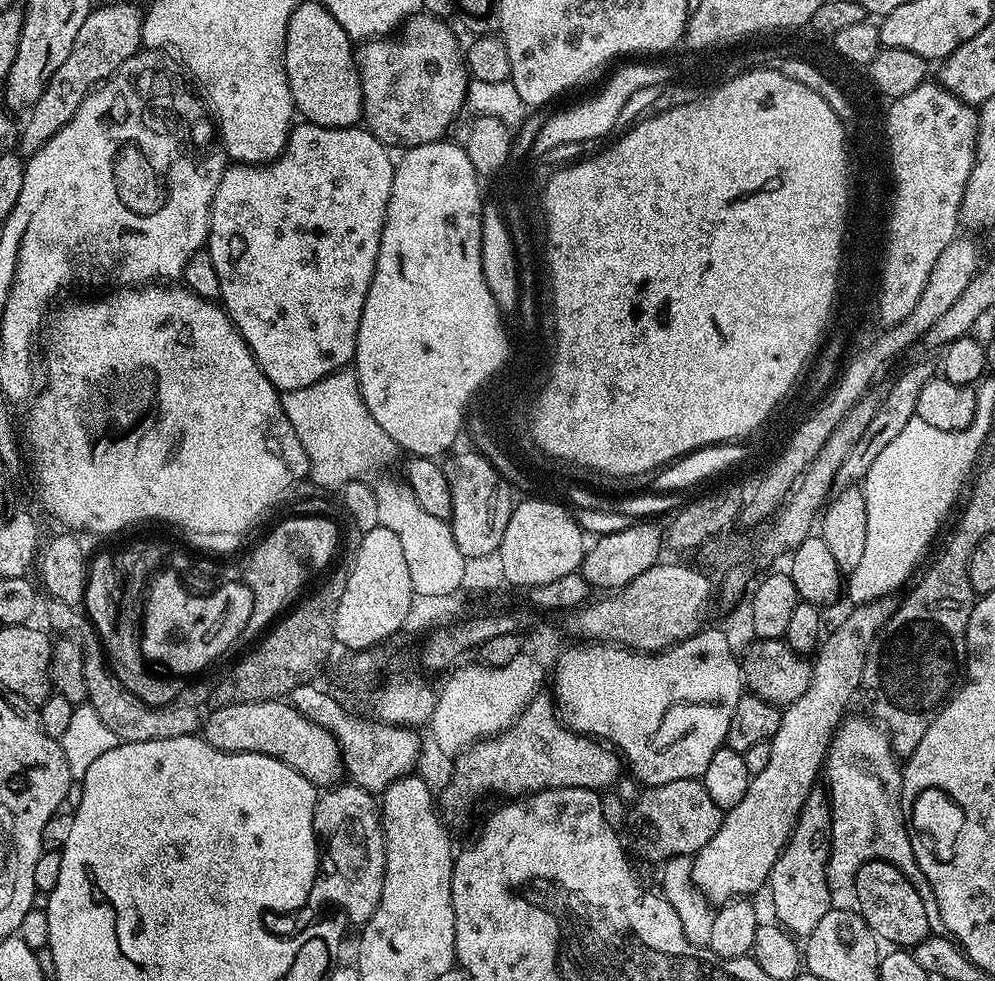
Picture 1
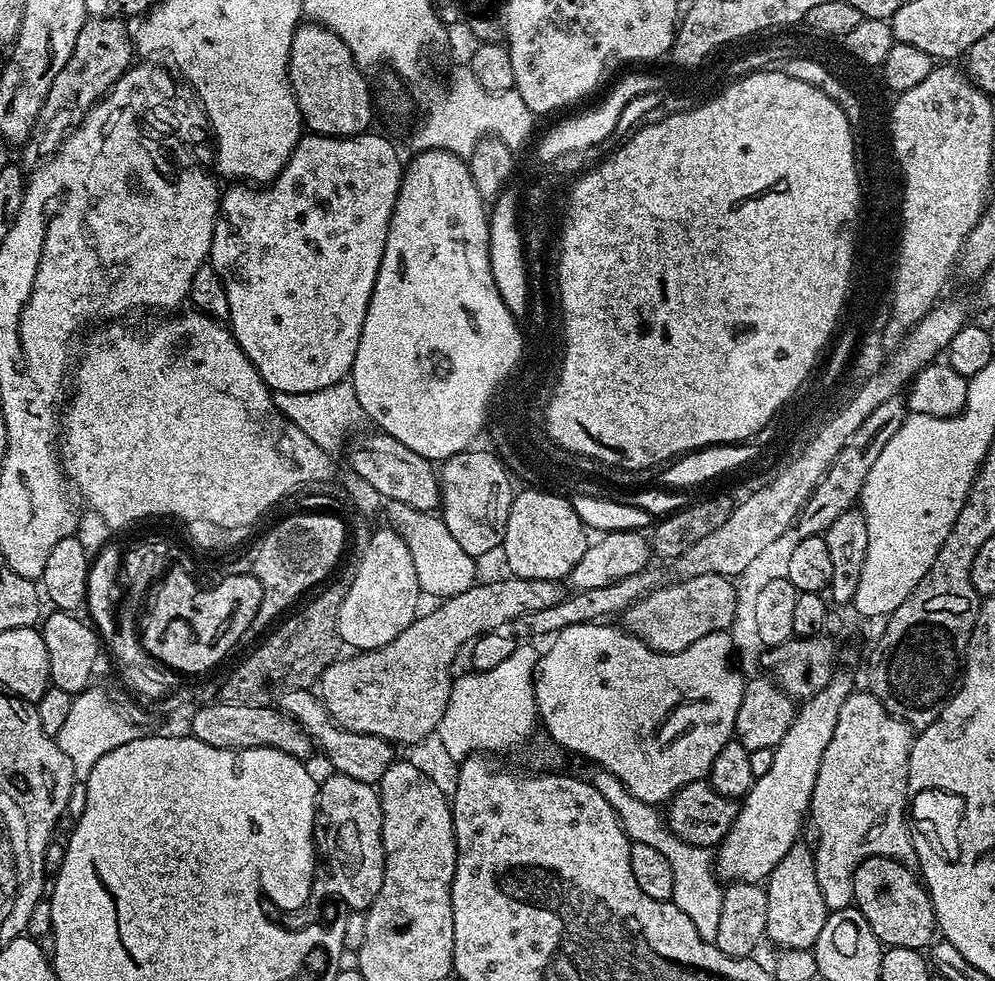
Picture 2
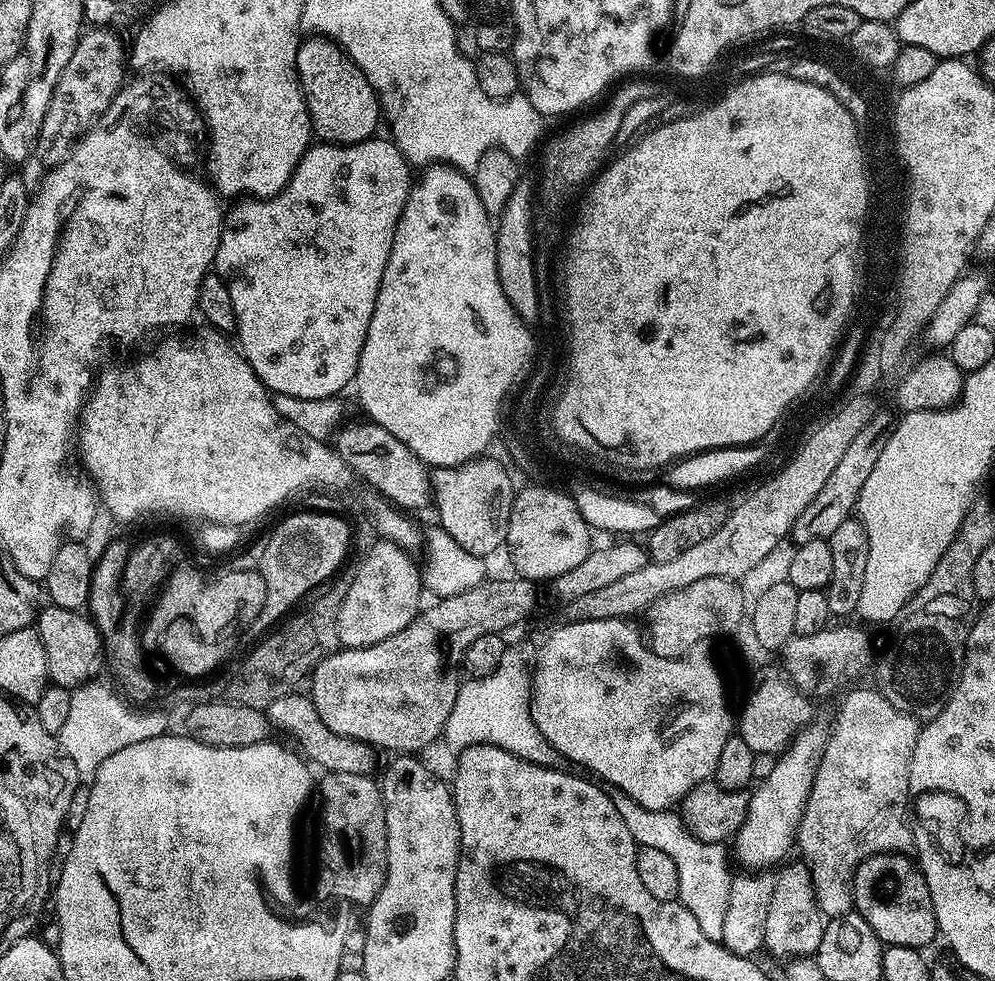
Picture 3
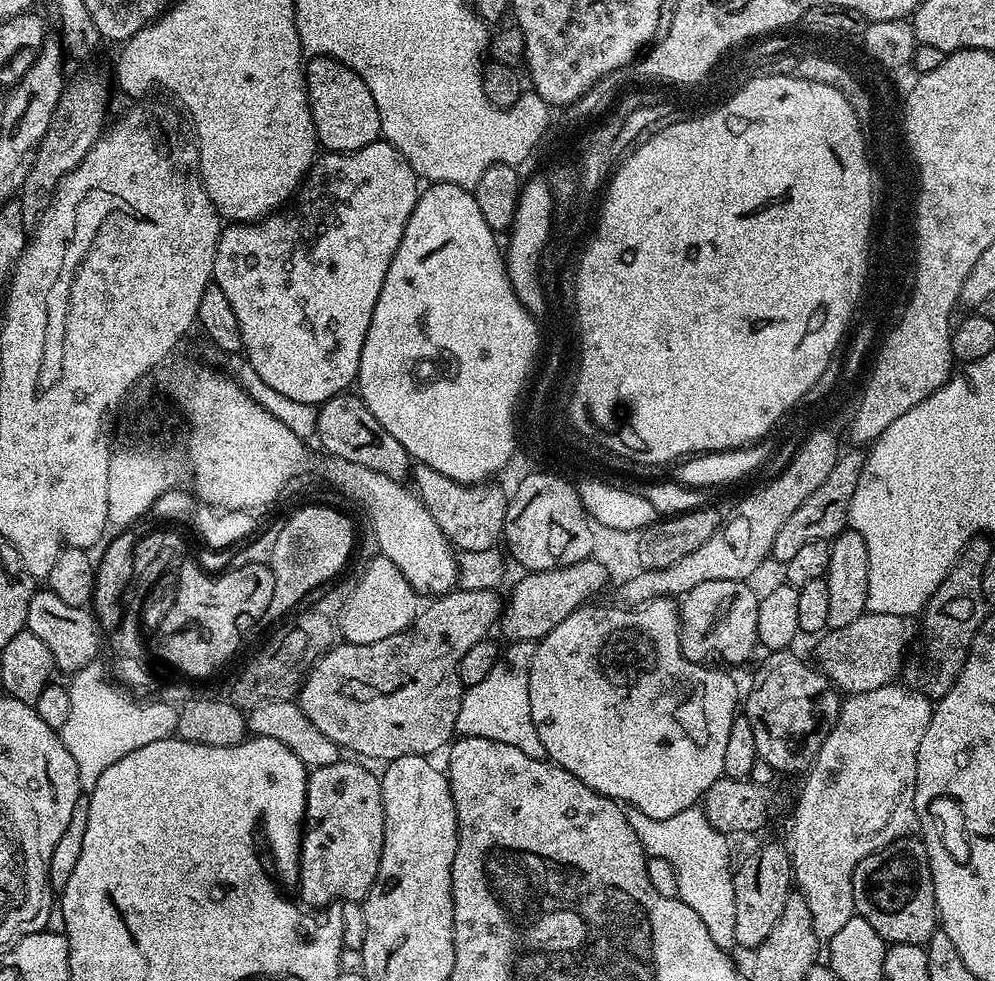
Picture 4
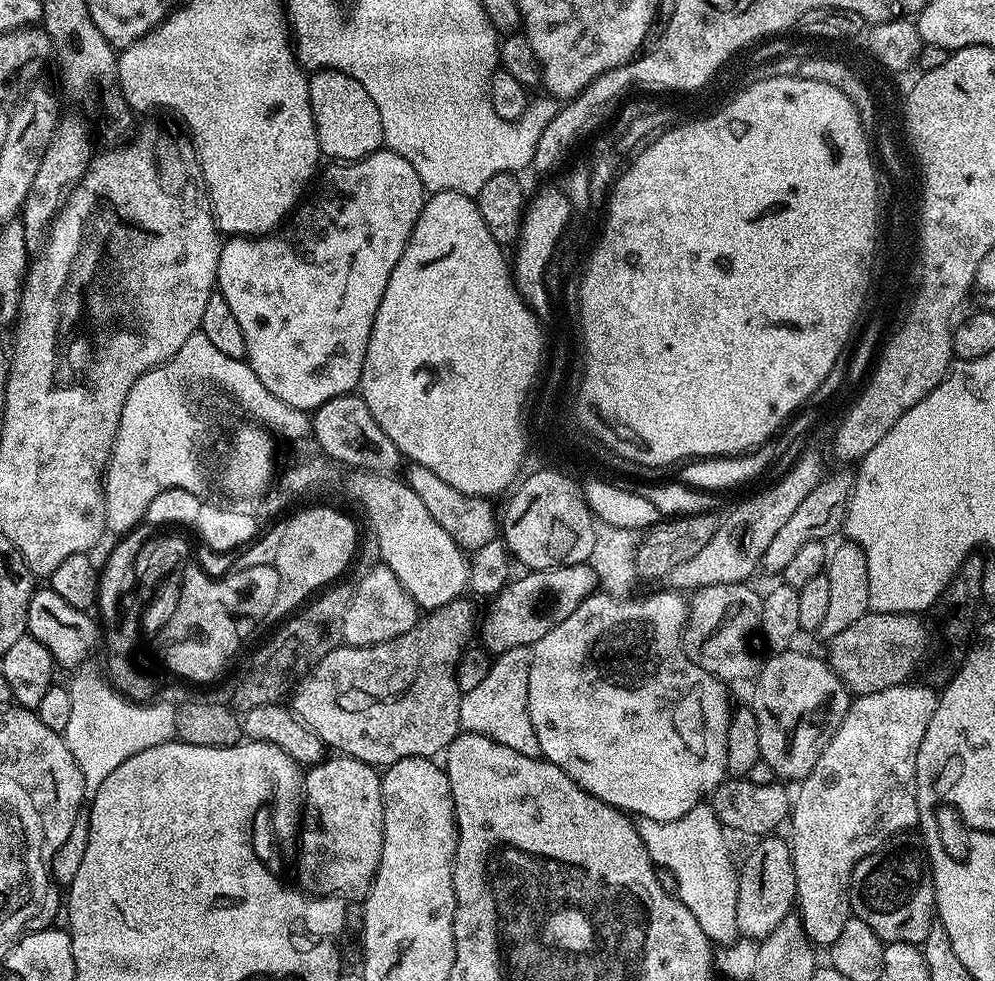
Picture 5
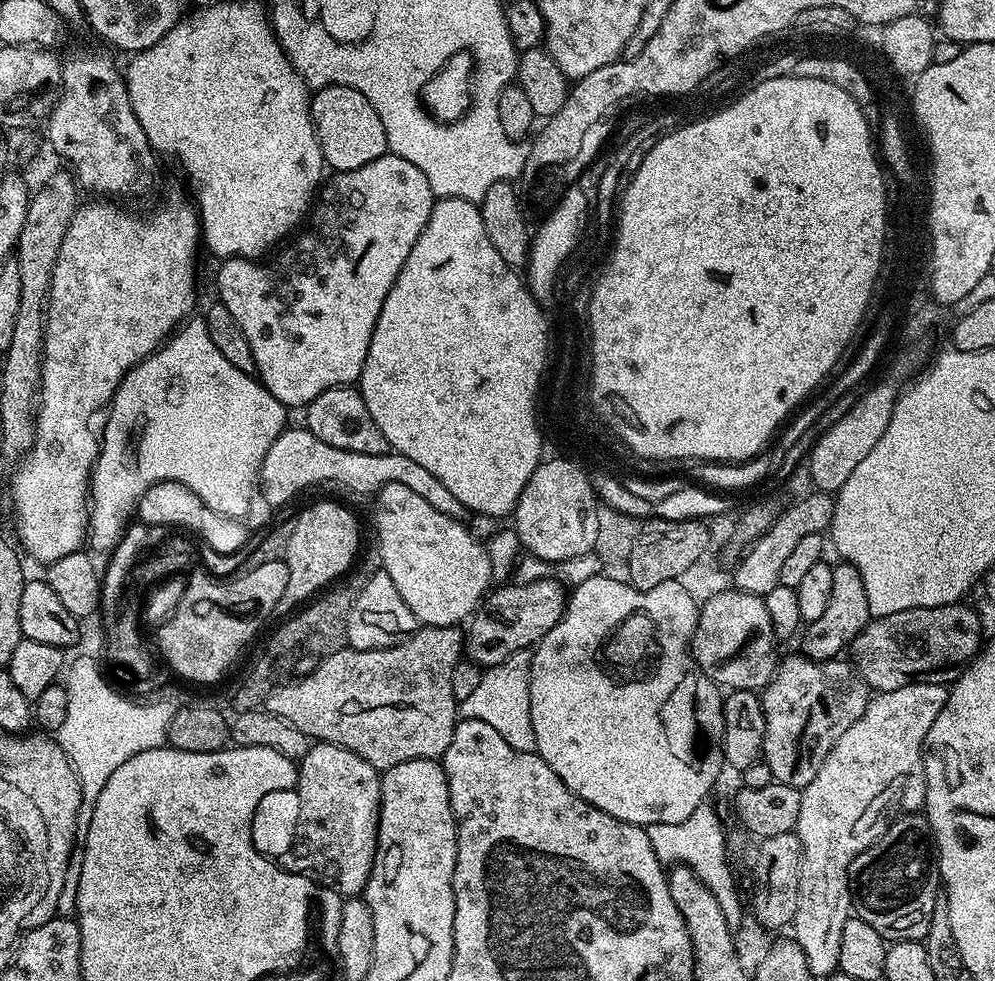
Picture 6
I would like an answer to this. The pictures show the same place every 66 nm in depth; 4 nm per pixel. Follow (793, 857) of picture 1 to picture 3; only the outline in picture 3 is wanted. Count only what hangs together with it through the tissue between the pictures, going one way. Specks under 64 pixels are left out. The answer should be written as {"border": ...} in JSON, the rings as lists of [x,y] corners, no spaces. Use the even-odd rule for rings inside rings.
{"border":[[[803,862],[787,864],[779,869],[781,872],[775,873],[774,898],[770,898],[770,914],[766,914],[764,948],[772,956],[811,956],[822,942],[826,917],[816,901],[808,865]]]}

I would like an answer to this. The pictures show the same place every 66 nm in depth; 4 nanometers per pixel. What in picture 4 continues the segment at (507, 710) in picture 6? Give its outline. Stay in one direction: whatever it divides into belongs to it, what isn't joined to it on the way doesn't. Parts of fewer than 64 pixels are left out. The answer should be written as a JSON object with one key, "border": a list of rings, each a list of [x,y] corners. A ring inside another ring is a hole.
{"border":[[[508,646],[496,661],[494,670],[474,686],[464,689],[462,706],[458,710],[456,731],[460,736],[490,738],[494,742],[506,742],[506,746],[518,746],[522,754],[539,760],[547,757],[546,746],[538,738],[538,730],[530,714],[530,666],[533,649],[528,646]]]}

